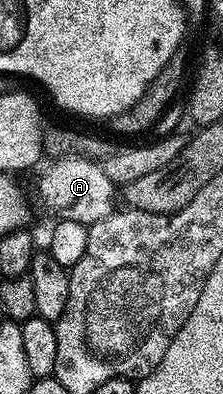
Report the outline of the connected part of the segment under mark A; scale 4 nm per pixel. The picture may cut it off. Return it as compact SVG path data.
M69 156L46 163L40 172L41 177L37 180L37 196L41 199L43 207L50 208L53 212L61 212L57 213L60 219L83 222L88 226L99 222L114 211L115 186L111 178L107 178L104 167L98 161Z

